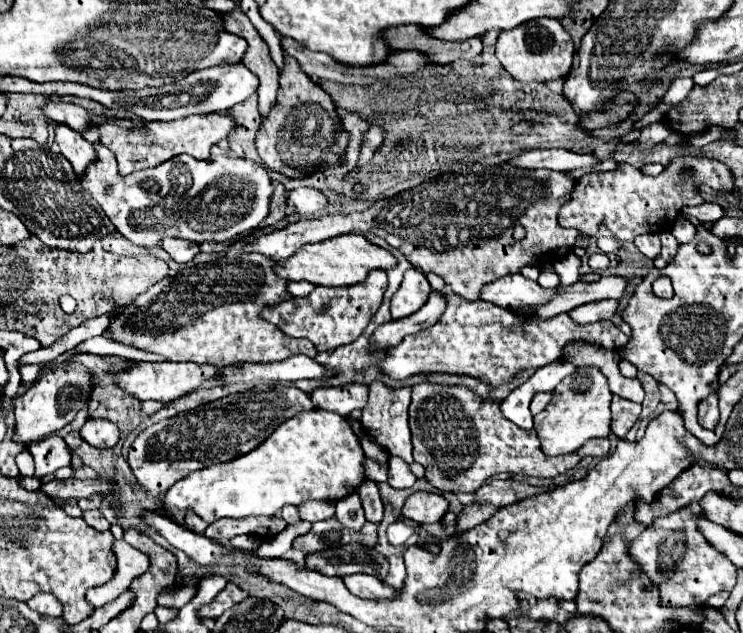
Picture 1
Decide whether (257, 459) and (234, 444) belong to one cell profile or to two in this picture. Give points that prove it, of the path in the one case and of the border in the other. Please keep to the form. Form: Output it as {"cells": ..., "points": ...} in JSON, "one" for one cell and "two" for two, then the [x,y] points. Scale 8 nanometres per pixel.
{"cells":"two","points":[[203,468],[245,456],[245,453],[256,449],[263,441],[266,441],[278,426]]}

